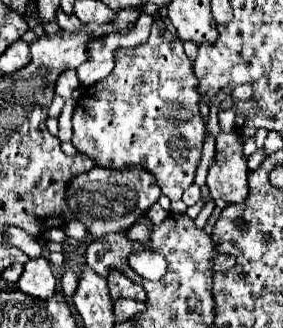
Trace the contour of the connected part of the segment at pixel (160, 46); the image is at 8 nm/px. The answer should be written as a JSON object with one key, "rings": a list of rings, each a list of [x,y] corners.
{"rings":[[[157,19],[145,45],[135,49],[119,49],[115,53],[115,69],[93,87],[85,87],[73,113],[71,141],[77,151],[93,155],[101,167],[129,169],[139,165],[147,169],[155,177],[163,195],[171,201],[179,201],[181,193],[193,183],[205,141],[205,123],[201,121],[199,99],[197,77],[193,75],[193,65],[187,59],[181,41],[165,27],[161,19]]]}

